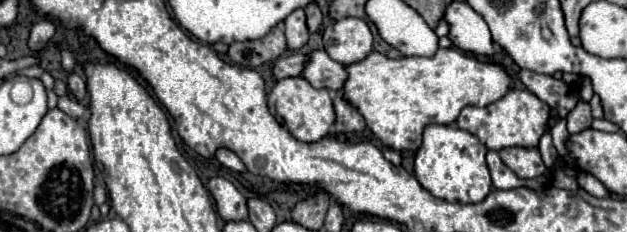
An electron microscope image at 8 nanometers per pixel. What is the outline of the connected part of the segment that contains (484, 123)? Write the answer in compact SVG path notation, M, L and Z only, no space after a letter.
M510 90L504 98L480 108L480 106L466 106L458 116L458 126L474 136L488 148L488 150L502 150L512 146L522 148L538 148L540 138L548 132L550 122L550 106L542 102L538 96L530 94L528 90Z

